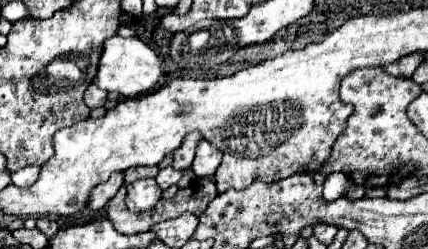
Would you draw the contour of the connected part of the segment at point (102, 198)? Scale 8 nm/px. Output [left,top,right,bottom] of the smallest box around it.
[88,172,122,210]

